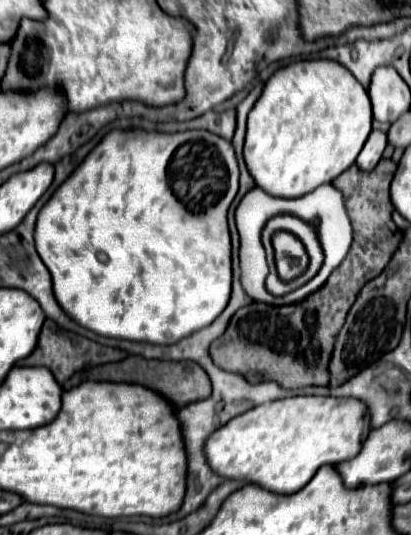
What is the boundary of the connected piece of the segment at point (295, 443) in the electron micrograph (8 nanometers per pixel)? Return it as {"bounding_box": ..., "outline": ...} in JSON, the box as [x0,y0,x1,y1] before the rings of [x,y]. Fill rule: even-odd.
{"bounding_box":[206,395,372,495],"outline":[[[294,395],[280,401],[264,403],[256,409],[250,409],[248,413],[242,413],[234,419],[230,419],[226,425],[216,429],[208,441],[206,441],[206,457],[210,467],[228,479],[240,479],[258,483],[260,487],[290,495],[302,489],[314,473],[326,465],[326,463],[340,463],[356,457],[362,449],[364,439],[372,431],[368,421],[368,407],[364,407],[364,401],[356,401],[356,397],[318,397],[318,395]]]}

